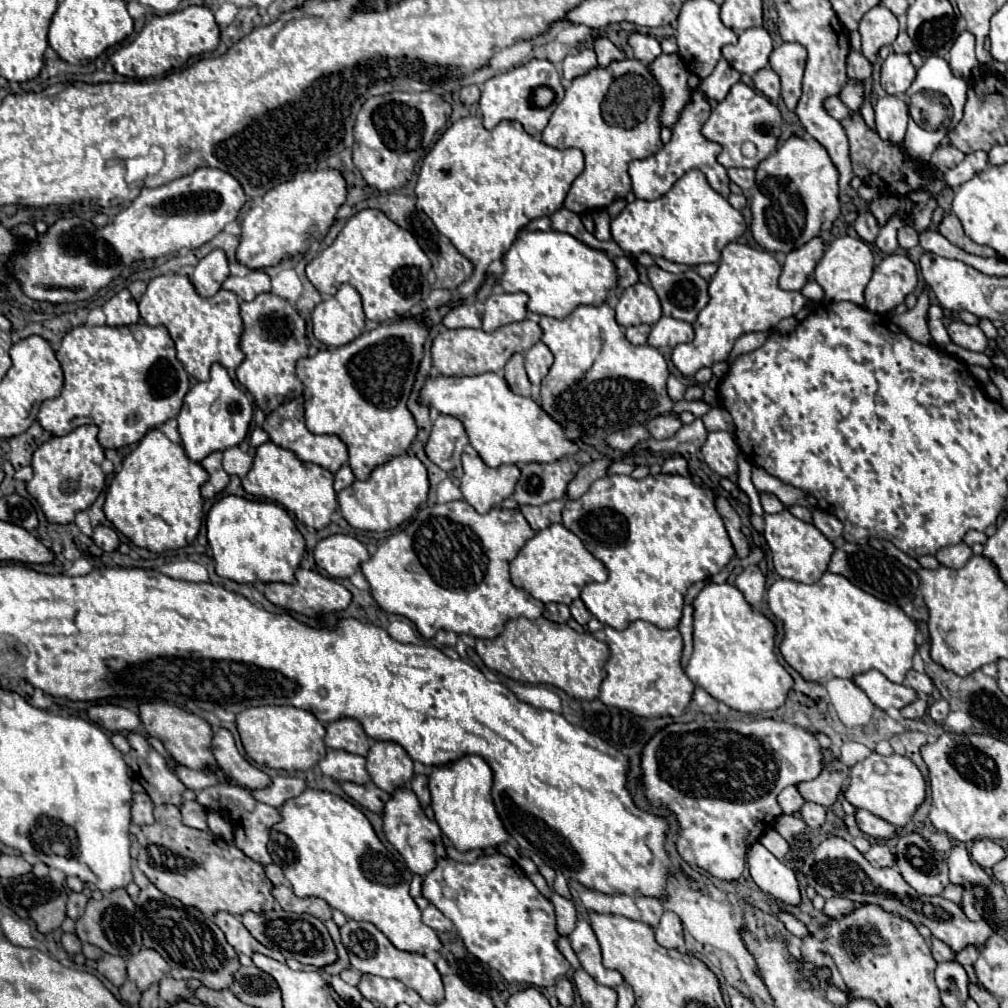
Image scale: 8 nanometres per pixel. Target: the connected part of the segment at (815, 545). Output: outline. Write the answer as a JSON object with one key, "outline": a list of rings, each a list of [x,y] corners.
{"outline":[[[781,511],[775,515],[763,513],[761,517],[765,523],[763,537],[769,545],[775,571],[783,579],[801,581],[801,583],[817,583],[821,579],[821,575],[827,571],[829,559],[835,551],[835,547],[827,541],[827,537],[817,527],[793,517],[789,511]]]}

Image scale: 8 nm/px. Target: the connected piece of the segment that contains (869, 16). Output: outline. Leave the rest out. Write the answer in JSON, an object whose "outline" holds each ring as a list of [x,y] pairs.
{"outline":[[[883,3],[863,15],[859,23],[861,51],[871,61],[871,65],[875,63],[879,49],[883,45],[891,45],[897,39],[897,33],[899,33],[899,21]]]}

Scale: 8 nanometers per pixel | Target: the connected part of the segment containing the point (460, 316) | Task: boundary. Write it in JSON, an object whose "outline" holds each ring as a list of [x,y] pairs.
{"outline":[[[473,303],[459,305],[459,307],[451,309],[451,311],[443,317],[443,325],[449,327],[449,329],[481,327],[481,313],[479,313],[477,305],[473,305]]]}

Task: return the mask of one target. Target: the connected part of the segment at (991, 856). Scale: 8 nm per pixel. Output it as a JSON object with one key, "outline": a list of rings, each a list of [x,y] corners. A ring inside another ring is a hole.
{"outline":[[[979,839],[979,841],[975,841],[973,847],[971,847],[971,857],[973,857],[983,869],[993,867],[993,865],[999,863],[1005,855],[1007,855],[1005,849],[1003,849],[999,843],[991,841],[991,839]]]}

